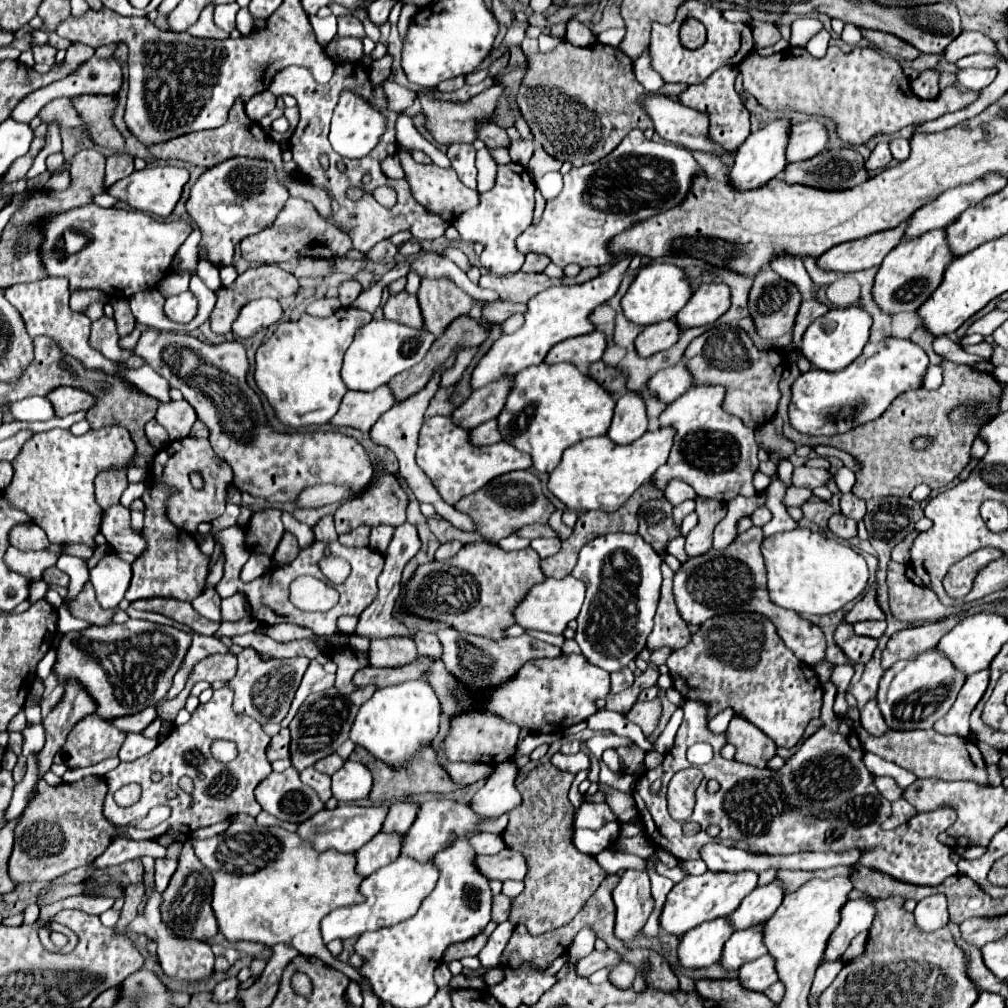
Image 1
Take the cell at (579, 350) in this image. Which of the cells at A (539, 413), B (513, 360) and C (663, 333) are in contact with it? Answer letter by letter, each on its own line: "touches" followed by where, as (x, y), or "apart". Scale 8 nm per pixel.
A: touches (566, 362)
B: touches (566, 339)
C: apart

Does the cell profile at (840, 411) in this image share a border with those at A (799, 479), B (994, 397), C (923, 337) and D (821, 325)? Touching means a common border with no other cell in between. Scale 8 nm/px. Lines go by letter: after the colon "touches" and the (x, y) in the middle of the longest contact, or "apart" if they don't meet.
A: apart
B: touches (843, 432)
C: touches (921, 348)
D: touches (845, 366)

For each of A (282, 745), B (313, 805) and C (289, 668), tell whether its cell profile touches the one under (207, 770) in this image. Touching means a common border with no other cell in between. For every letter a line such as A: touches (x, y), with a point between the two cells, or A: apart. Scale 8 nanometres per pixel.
A: touches (265, 751)
B: touches (254, 791)
C: touches (241, 713)

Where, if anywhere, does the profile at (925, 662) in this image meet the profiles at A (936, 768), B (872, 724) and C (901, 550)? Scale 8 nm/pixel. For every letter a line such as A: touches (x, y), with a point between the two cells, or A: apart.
A: touches (910, 729)
B: touches (881, 712)
C: apart

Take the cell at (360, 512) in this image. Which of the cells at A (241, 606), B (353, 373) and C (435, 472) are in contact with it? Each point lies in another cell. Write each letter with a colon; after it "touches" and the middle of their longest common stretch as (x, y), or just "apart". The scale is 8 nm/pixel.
A: apart
B: apart
C: apart

